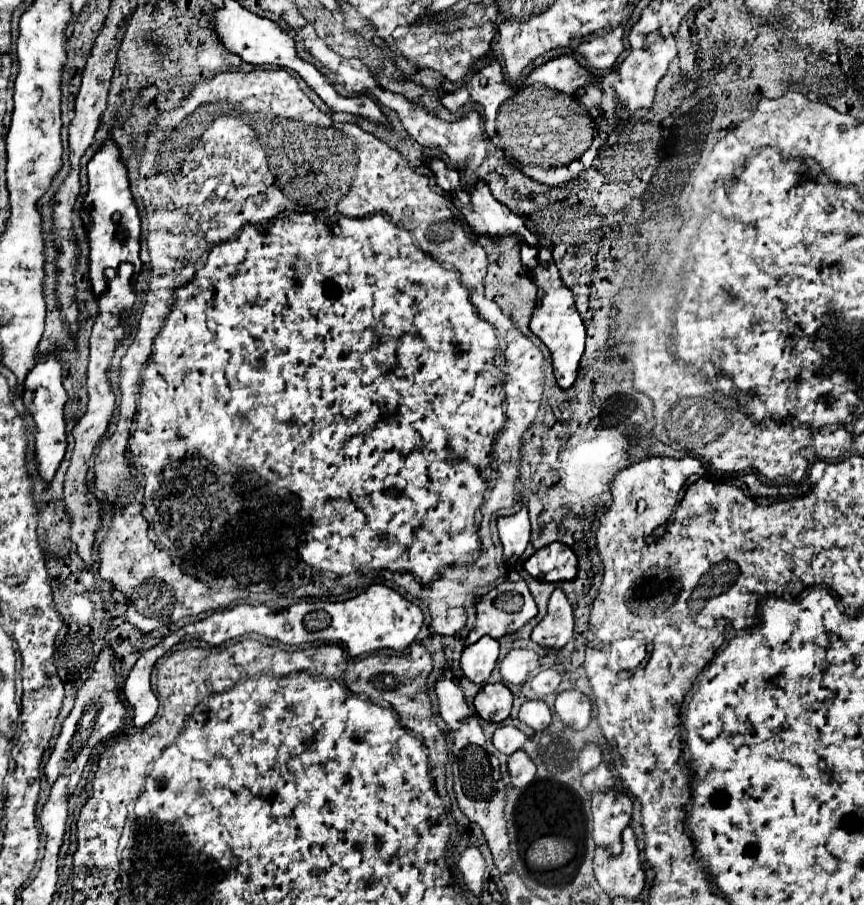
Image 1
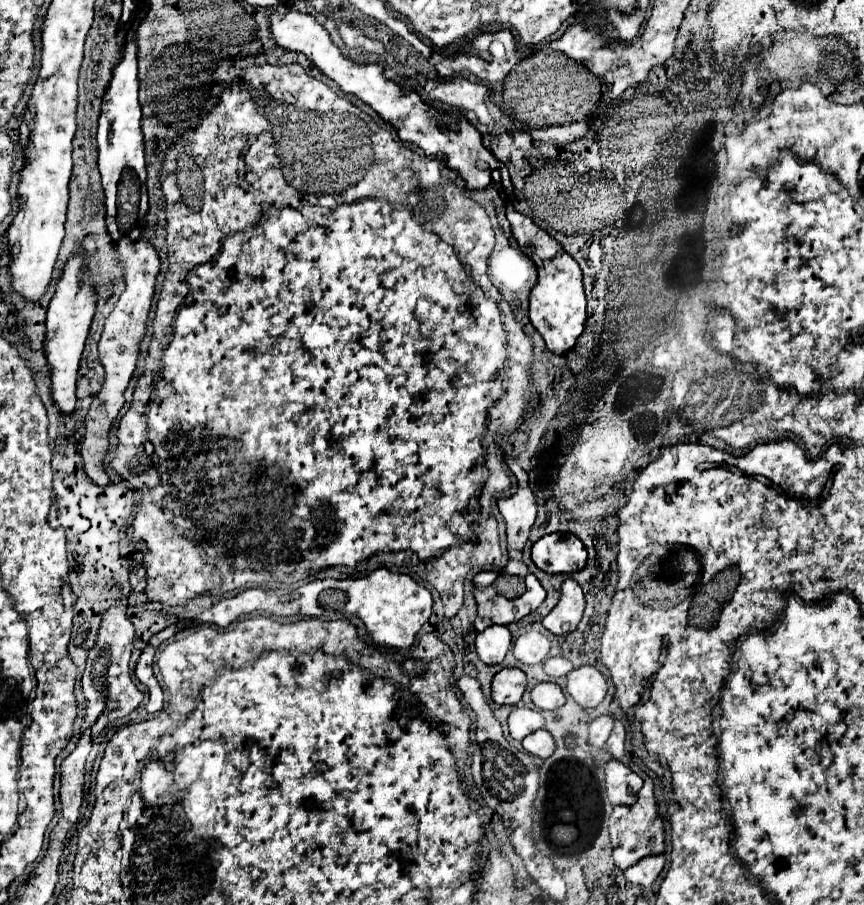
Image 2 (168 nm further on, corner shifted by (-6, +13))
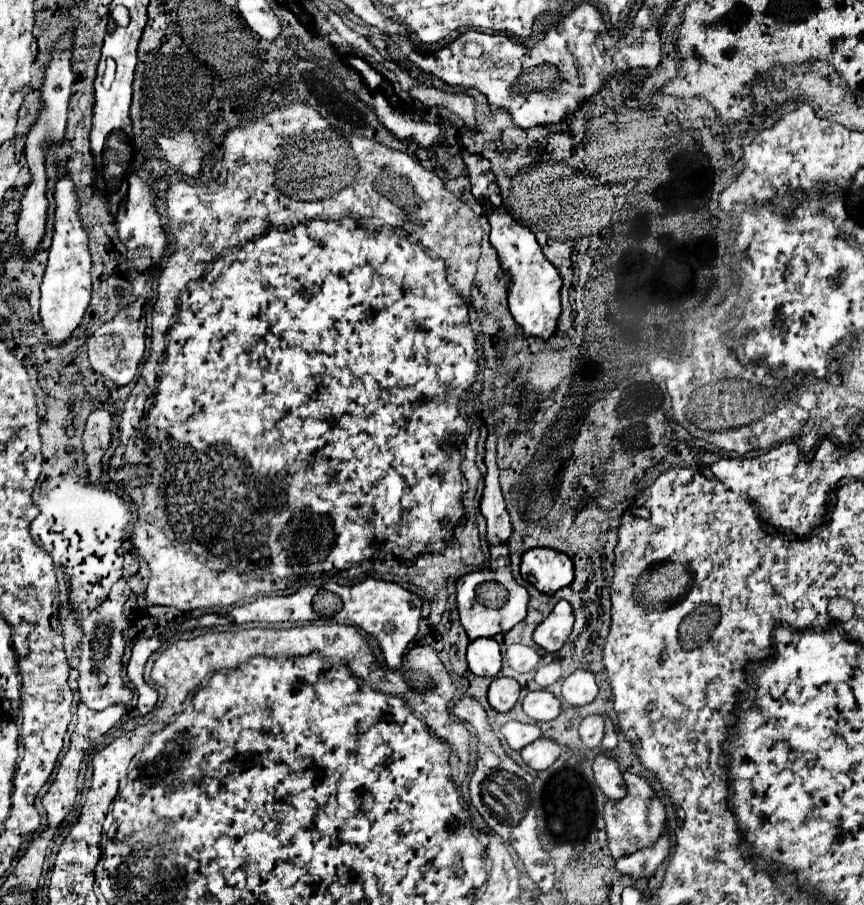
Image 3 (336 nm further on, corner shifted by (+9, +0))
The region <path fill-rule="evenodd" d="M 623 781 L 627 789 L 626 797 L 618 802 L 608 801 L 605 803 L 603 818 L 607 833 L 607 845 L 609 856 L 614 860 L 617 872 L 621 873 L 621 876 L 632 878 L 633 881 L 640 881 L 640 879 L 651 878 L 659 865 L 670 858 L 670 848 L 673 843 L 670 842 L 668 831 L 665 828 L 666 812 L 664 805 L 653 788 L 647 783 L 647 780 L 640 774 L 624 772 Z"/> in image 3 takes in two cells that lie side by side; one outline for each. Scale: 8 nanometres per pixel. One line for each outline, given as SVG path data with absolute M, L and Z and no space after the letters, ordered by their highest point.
M624 772L623 781L627 789L626 797L618 802L606 802L603 811L609 856L614 862L639 849L652 848L666 829L664 805L647 780L640 774Z
M665 829L656 841L655 846L649 849L639 849L636 853L624 856L615 862L617 872L621 876L632 878L633 881L649 879L656 869L670 858L672 842L669 840L668 831Z

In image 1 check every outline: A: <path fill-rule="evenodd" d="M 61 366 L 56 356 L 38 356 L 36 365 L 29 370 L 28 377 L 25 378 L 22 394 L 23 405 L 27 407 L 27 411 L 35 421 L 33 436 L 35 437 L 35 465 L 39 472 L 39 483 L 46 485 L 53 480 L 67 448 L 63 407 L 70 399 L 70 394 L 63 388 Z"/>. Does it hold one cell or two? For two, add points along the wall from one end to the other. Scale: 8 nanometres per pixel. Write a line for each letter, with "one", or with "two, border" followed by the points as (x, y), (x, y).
A: one

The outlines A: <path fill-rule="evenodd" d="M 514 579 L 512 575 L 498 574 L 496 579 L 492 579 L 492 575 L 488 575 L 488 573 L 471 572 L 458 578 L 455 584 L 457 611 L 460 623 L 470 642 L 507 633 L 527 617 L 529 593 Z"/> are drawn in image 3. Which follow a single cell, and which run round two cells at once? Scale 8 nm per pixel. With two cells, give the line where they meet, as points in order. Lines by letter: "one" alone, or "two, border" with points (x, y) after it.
A: one

